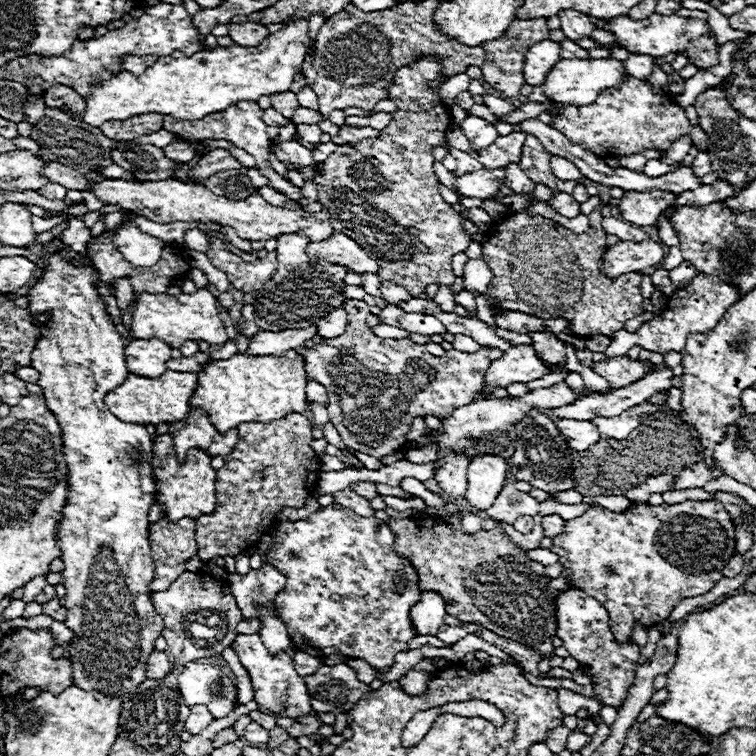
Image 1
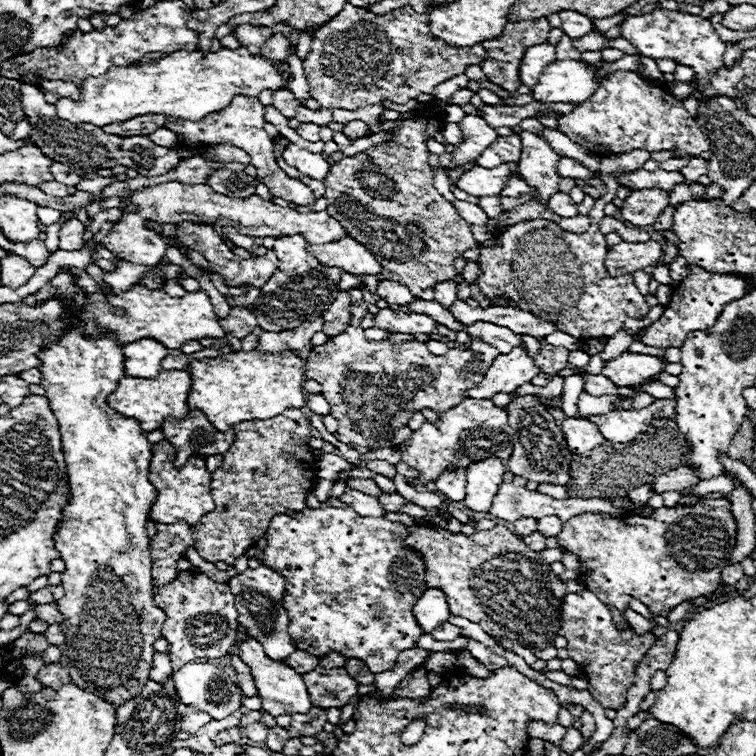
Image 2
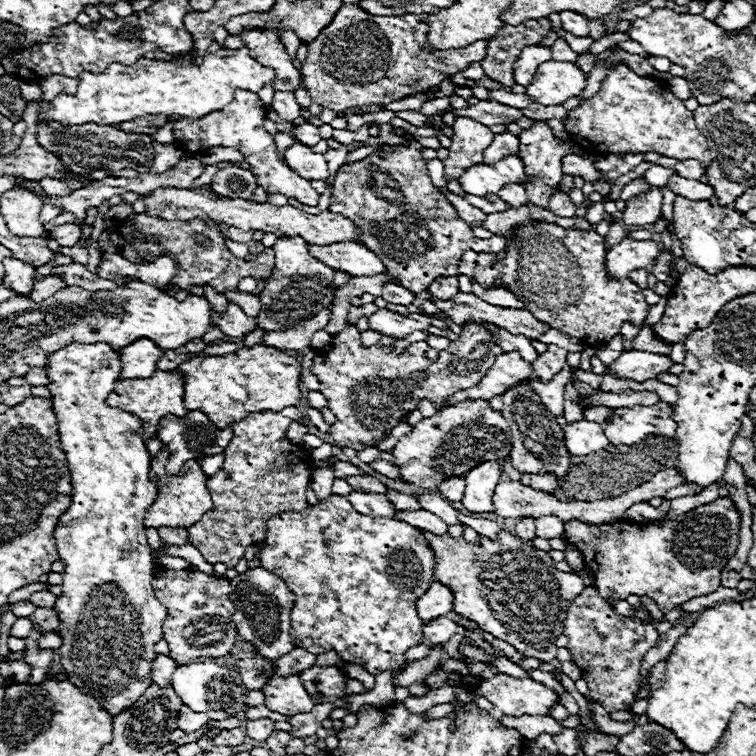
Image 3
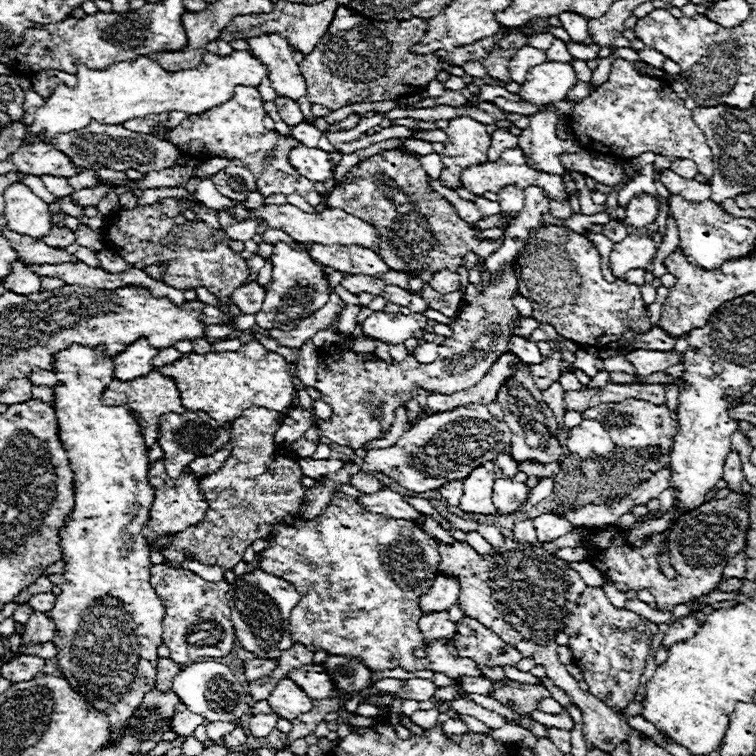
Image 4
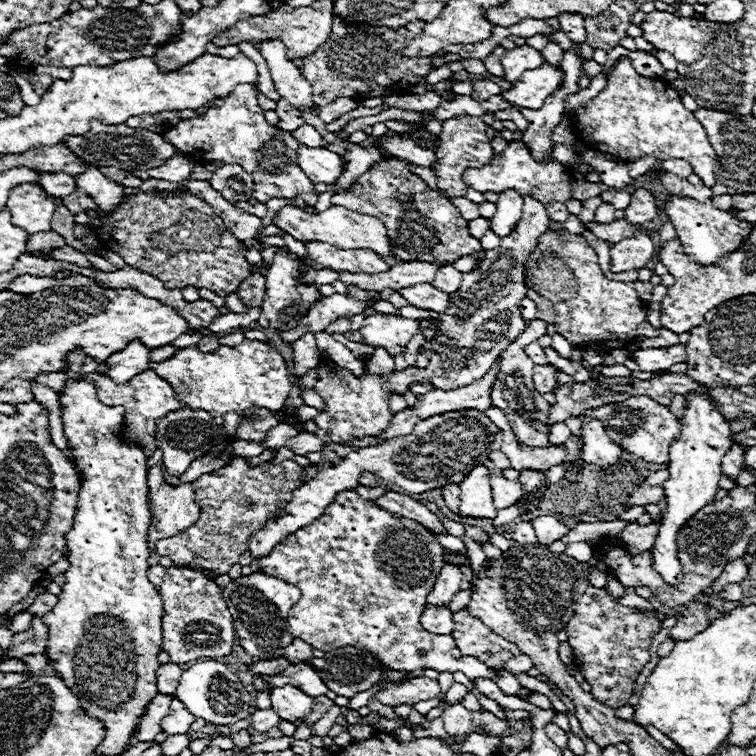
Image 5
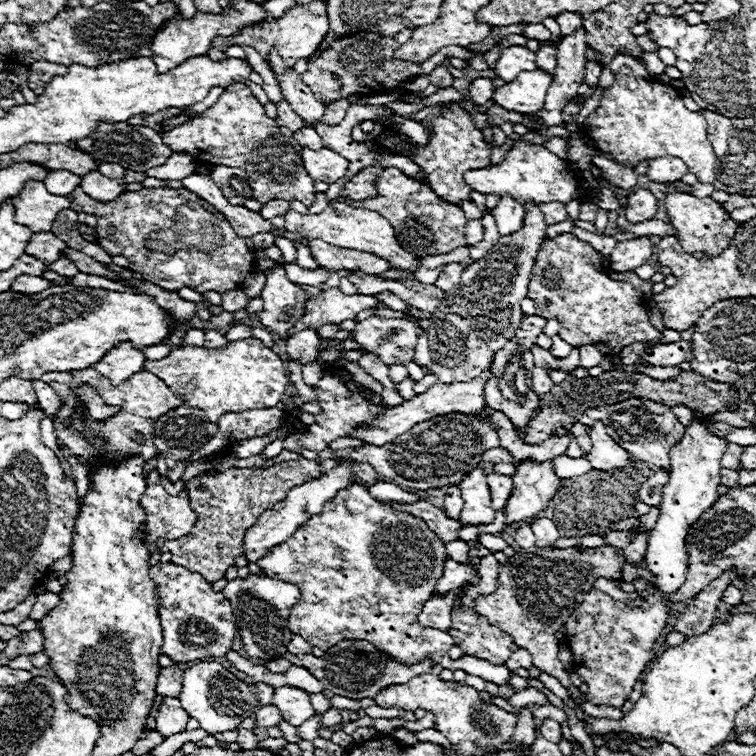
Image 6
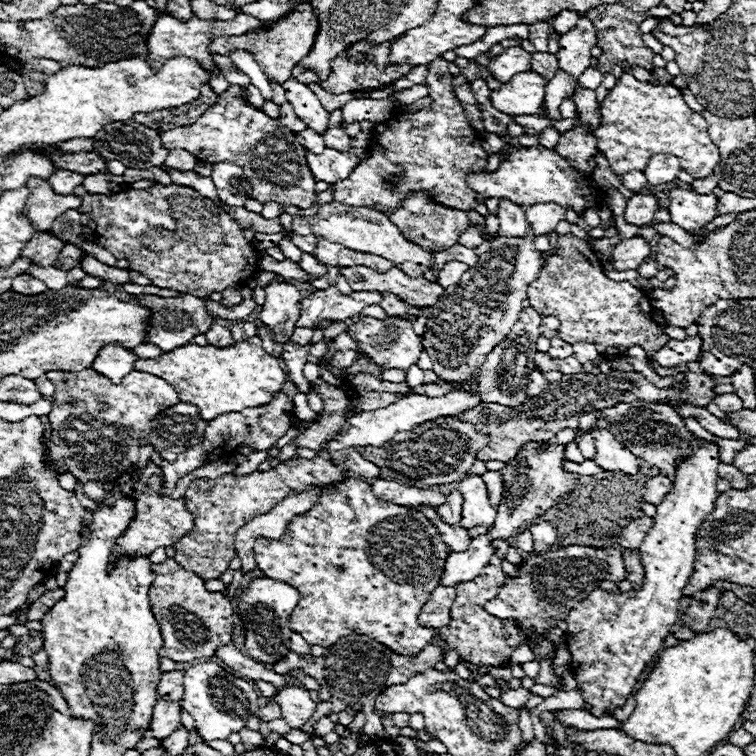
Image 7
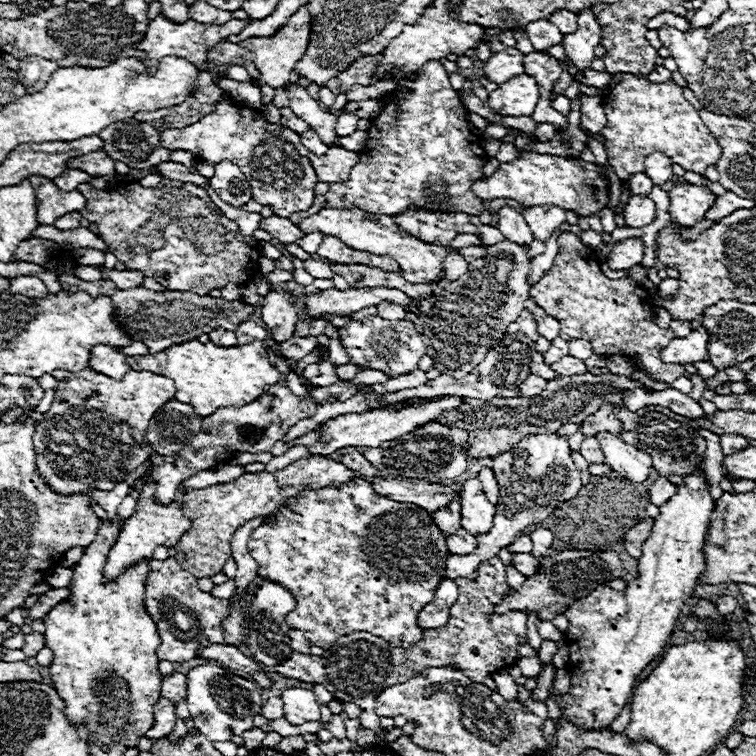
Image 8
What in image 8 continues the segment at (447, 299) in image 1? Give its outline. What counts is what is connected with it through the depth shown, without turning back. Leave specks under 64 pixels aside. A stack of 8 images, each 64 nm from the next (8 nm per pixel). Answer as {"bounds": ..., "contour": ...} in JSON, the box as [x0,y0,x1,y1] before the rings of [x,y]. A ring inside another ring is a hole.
{"bounds":[444,254,468,282],"contour":[[[448,254],[444,258],[444,282],[458,280],[464,272],[468,272],[468,262],[460,254]]]}

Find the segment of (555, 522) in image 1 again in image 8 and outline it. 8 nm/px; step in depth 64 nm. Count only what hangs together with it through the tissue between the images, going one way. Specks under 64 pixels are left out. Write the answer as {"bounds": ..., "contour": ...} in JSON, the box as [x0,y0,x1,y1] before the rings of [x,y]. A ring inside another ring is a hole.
{"bounds":[530,528,554,558],"contour":[[[536,528],[530,534],[530,540],[532,540],[532,556],[542,558],[542,556],[548,556],[548,548],[552,546],[554,534],[550,530],[546,530],[546,528]]]}

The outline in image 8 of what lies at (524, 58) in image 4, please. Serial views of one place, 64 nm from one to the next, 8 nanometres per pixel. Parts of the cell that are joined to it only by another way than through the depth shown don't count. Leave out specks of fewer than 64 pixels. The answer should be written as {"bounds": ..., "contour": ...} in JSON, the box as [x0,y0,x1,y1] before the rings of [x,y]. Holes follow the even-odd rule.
{"bounds":[484,48,524,84],"contour":[[[506,48],[502,52],[496,52],[488,62],[484,62],[484,76],[496,84],[508,82],[514,76],[524,74],[522,58],[524,54],[518,52],[516,48]]]}

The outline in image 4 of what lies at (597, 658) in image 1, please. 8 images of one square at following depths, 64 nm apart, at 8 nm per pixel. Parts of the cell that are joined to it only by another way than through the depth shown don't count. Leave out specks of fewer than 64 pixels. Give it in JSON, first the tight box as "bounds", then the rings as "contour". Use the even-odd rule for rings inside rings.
{"bounds":[564,586,658,712],"contour":[[[588,586],[568,616],[564,628],[564,632],[570,636],[568,648],[572,650],[574,664],[582,670],[584,680],[590,686],[588,692],[592,692],[610,708],[616,708],[616,712],[634,700],[640,674],[646,666],[650,640],[658,634],[658,624],[652,620],[646,620],[628,610],[620,612],[622,614],[608,614],[608,598],[604,590]]]}

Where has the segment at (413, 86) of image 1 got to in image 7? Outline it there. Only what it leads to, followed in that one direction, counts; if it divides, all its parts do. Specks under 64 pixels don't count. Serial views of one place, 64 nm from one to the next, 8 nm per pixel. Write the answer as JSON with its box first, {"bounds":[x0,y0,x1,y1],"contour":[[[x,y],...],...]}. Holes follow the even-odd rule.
{"bounds":[386,191,470,252],"contour":[[[424,191],[408,193],[404,204],[396,212],[386,212],[386,216],[400,228],[400,232],[404,232],[404,236],[408,236],[408,240],[416,240],[416,244],[420,244],[422,248],[436,248],[436,252],[454,246],[458,242],[458,236],[466,232],[470,224],[466,212],[440,208],[440,204],[432,204],[432,200],[428,200]]]}

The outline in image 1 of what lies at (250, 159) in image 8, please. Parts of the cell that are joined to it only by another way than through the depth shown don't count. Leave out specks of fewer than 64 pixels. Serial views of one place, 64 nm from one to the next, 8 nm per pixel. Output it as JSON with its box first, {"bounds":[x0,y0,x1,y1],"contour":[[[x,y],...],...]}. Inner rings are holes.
{"bounds":[164,100,302,202],"contour":[[[240,100],[236,104],[230,104],[230,108],[226,108],[224,112],[214,112],[204,118],[204,120],[196,120],[196,122],[188,122],[188,120],[176,120],[172,116],[164,116],[164,130],[178,134],[184,140],[226,140],[232,142],[234,146],[246,150],[248,154],[254,156],[256,160],[256,168],[260,170],[262,176],[268,178],[268,186],[274,188],[276,192],[284,194],[286,198],[300,202],[302,200],[302,188],[294,186],[290,180],[282,178],[272,166],[270,166],[270,138],[266,134],[266,124],[262,120],[262,108],[258,106],[258,102],[250,102],[250,100]]]}

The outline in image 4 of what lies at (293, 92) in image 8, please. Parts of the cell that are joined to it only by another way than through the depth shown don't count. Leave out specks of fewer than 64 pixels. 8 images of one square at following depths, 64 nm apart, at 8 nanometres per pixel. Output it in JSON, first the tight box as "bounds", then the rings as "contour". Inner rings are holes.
{"bounds":[248,34,308,100],"contour":[[[280,34],[256,36],[248,40],[252,52],[262,60],[270,70],[270,82],[278,96],[288,96],[298,100],[308,94],[304,76],[298,70],[298,64],[292,60],[292,48]]]}

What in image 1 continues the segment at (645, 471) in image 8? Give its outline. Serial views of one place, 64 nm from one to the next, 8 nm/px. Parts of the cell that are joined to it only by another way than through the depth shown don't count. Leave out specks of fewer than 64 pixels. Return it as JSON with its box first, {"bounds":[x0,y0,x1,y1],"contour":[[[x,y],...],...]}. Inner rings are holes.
{"bounds":[556,418,600,452],"contour":[[[562,418],[556,420],[556,426],[564,434],[568,446],[576,452],[588,450],[592,444],[600,440],[598,428],[590,420],[572,420],[572,418]]]}

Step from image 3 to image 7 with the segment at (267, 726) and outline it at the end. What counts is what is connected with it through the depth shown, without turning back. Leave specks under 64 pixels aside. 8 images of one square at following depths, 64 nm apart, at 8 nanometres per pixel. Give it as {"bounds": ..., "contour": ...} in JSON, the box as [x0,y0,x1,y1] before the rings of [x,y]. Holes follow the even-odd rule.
{"bounds":[258,700,282,722],"contour":[[[270,700],[266,702],[260,710],[258,710],[258,716],[264,720],[264,722],[270,722],[270,720],[276,720],[276,718],[282,718],[282,710],[280,710],[280,704]]]}

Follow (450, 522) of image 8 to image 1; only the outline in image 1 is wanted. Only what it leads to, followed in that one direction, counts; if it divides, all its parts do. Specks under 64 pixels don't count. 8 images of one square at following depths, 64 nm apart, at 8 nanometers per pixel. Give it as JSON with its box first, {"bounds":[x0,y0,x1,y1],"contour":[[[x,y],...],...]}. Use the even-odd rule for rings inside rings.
{"bounds":[434,454,470,498],"contour":[[[466,454],[448,456],[446,464],[436,472],[434,480],[436,484],[452,498],[462,498],[466,494],[466,468],[470,464],[470,458]]]}

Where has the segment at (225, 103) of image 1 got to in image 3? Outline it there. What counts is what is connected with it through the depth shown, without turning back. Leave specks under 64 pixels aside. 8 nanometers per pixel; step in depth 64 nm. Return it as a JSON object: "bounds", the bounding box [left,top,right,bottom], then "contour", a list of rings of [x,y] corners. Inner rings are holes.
{"bounds":[46,48,274,126],"contour":[[[224,48],[214,54],[206,52],[200,66],[138,58],[138,62],[132,66],[118,62],[110,64],[100,74],[84,70],[80,72],[78,80],[78,92],[74,96],[60,92],[50,102],[50,110],[46,112],[48,122],[54,120],[62,126],[82,126],[88,122],[112,126],[146,114],[180,114],[184,118],[200,118],[232,102],[236,88],[258,92],[264,84],[272,84],[274,70],[252,58],[248,48]]]}

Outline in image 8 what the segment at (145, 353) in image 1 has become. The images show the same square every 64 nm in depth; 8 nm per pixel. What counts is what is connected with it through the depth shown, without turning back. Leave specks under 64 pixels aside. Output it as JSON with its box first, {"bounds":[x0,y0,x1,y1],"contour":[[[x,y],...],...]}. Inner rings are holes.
{"bounds":[88,344,130,380],"contour":[[[98,344],[90,350],[90,362],[88,368],[100,374],[106,374],[114,380],[122,380],[126,372],[130,372],[130,366],[124,360],[124,354],[120,354],[118,350],[114,350],[112,346],[104,346]]]}

